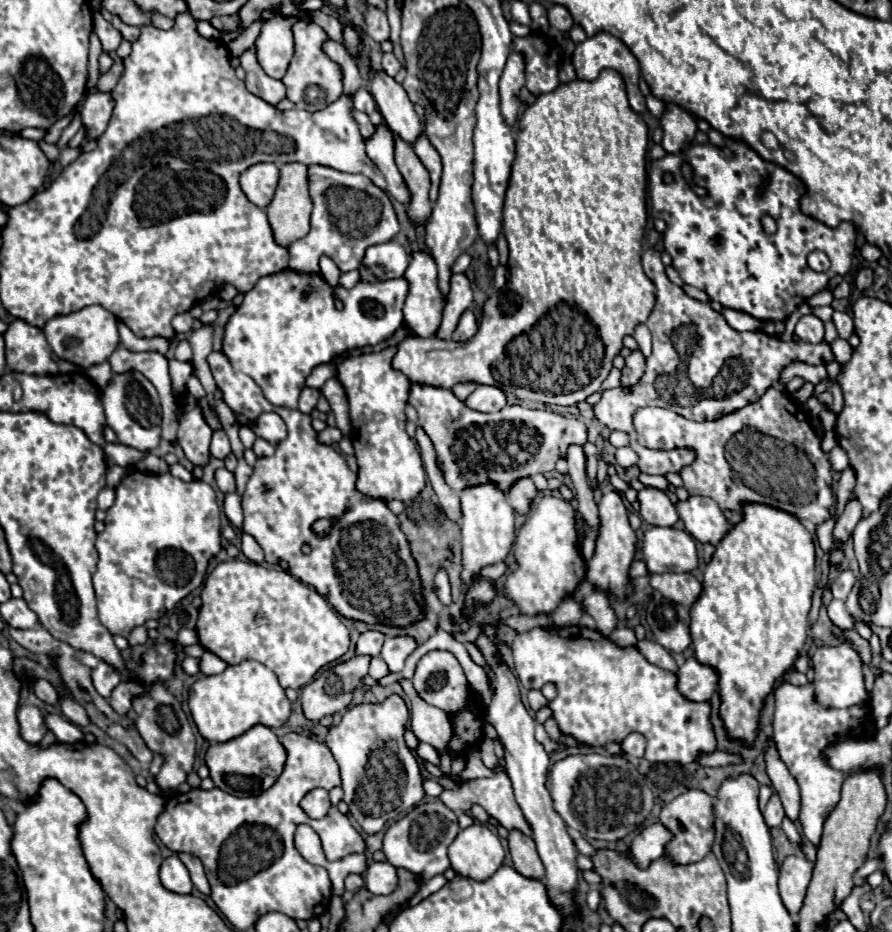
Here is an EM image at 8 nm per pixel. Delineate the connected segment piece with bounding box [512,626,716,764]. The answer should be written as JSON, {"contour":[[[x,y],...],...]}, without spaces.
{"contour":[[[568,626],[562,630],[534,628],[518,634],[512,642],[514,666],[524,688],[542,688],[546,682],[558,686],[558,696],[550,702],[562,734],[572,734],[578,742],[588,746],[604,746],[622,742],[630,732],[640,732],[648,740],[646,758],[650,762],[678,762],[688,764],[698,758],[698,752],[716,750],[716,738],[710,724],[710,704],[692,704],[676,692],[676,676],[650,664],[636,648],[618,648],[596,630]]]}

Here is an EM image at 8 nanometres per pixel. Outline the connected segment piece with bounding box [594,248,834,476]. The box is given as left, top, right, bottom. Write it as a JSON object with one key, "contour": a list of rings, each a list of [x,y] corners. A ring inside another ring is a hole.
{"contour":[[[648,248],[648,250],[642,254],[642,266],[644,266],[644,272],[648,274],[648,278],[650,278],[650,280],[654,282],[654,286],[656,286],[656,306],[654,306],[654,310],[652,310],[648,322],[646,322],[646,326],[648,326],[650,332],[652,332],[652,354],[646,358],[646,372],[644,372],[640,384],[636,384],[636,388],[632,388],[630,392],[624,392],[620,386],[614,388],[614,390],[606,390],[606,392],[602,394],[602,400],[594,406],[594,414],[596,414],[596,418],[598,418],[604,426],[608,426],[610,430],[622,430],[622,432],[626,432],[626,434],[630,436],[630,448],[634,448],[636,454],[640,456],[640,460],[638,460],[638,468],[640,468],[640,472],[646,472],[646,474],[662,474],[662,476],[664,476],[664,474],[670,474],[670,472],[680,474],[680,470],[686,466],[686,452],[680,450],[680,448],[674,448],[674,450],[650,450],[650,448],[640,446],[640,444],[638,444],[638,438],[636,438],[636,428],[634,428],[634,424],[632,424],[632,414],[636,412],[636,408],[642,408],[642,406],[660,406],[660,408],[668,408],[668,410],[672,410],[672,412],[676,412],[676,414],[680,414],[680,416],[684,416],[684,418],[688,418],[688,420],[694,420],[694,422],[716,420],[716,418],[720,418],[720,416],[724,416],[724,414],[736,412],[736,410],[740,410],[740,408],[744,408],[744,406],[748,406],[748,404],[760,400],[760,396],[762,396],[770,386],[778,384],[782,370],[784,370],[788,364],[792,364],[792,362],[798,360],[798,362],[804,362],[804,364],[812,364],[812,366],[816,366],[816,364],[820,364],[820,362],[828,364],[828,362],[834,360],[834,354],[832,354],[832,348],[830,348],[828,342],[820,342],[820,344],[808,344],[808,342],[802,342],[802,340],[798,340],[798,342],[796,342],[796,340],[784,342],[784,340],[780,340],[780,338],[776,338],[776,336],[768,336],[766,332],[760,332],[760,330],[758,330],[758,332],[744,332],[744,334],[742,334],[742,332],[736,332],[736,330],[730,328],[730,326],[724,322],[724,318],[720,316],[720,312],[714,312],[706,302],[698,302],[698,300],[690,298],[690,296],[688,296],[680,286],[676,286],[676,284],[672,284],[672,282],[668,280],[666,272],[664,272],[664,264],[662,264],[662,260],[660,260],[660,252],[654,250],[654,248]],[[686,328],[696,328],[696,330],[694,330],[694,332],[696,332],[696,346],[690,346],[690,336],[686,336]],[[688,346],[690,346],[688,368],[686,368],[686,376],[684,376],[684,372],[682,372],[682,378],[680,378],[680,376],[676,376],[676,370],[678,370],[678,366],[682,364],[682,350],[688,350]]]}

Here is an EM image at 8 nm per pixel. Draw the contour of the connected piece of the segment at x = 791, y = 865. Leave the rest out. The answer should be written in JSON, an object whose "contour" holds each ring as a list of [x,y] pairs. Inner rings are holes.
{"contour":[[[788,856],[780,866],[780,898],[790,914],[798,914],[804,904],[804,896],[812,878],[812,868],[814,864],[808,862],[804,856]]]}

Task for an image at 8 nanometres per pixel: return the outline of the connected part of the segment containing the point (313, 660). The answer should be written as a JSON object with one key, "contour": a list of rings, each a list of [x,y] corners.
{"contour":[[[242,560],[220,562],[206,578],[200,598],[202,606],[196,622],[200,644],[226,664],[240,664],[242,660],[262,662],[278,676],[282,688],[298,690],[306,686],[322,666],[338,660],[350,646],[348,628],[340,622],[338,612],[312,586],[284,570],[266,570],[260,564]]]}

